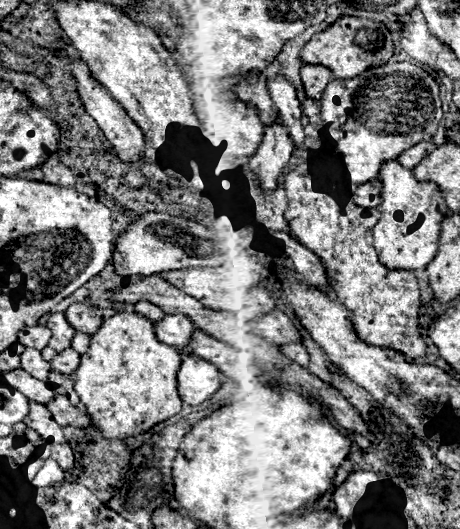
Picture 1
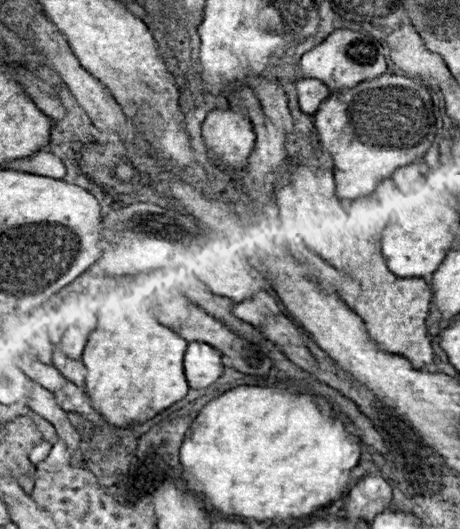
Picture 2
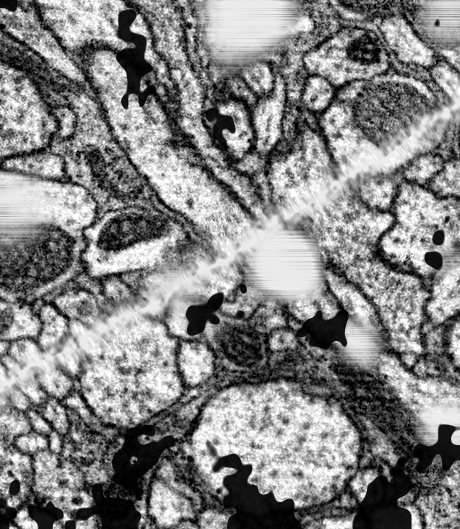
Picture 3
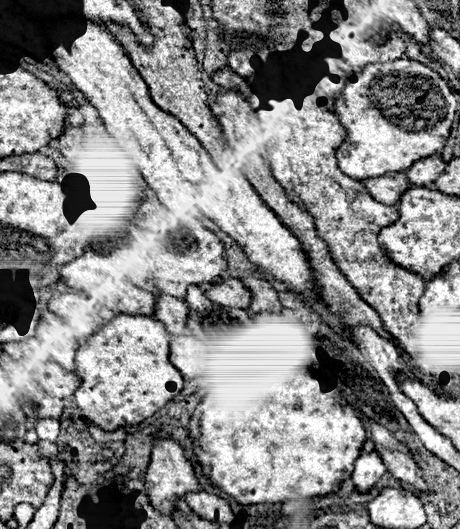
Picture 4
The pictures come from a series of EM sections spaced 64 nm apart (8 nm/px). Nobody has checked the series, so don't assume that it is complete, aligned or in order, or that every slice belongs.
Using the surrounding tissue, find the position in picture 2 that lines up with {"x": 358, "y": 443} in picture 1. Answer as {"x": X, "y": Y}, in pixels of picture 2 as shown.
{"x": 367, "y": 451}

